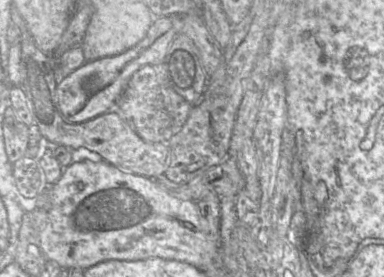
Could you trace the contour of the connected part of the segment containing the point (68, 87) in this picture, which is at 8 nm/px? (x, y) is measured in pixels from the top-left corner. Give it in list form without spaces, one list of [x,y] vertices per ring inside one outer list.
[[[180,16],[155,18],[146,36],[134,47],[116,55],[85,62],[58,81],[56,93],[60,111],[70,123],[81,123],[115,108],[116,102],[131,76],[145,65],[163,63],[168,48],[181,27]]]

